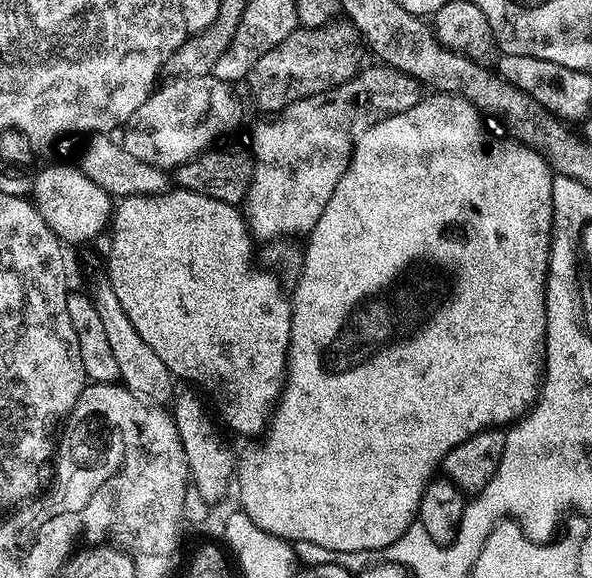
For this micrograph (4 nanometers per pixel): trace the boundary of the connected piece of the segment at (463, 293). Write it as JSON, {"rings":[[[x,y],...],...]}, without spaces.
{"rings":[[[430,93],[416,105],[412,105],[412,109],[404,109],[404,113],[396,113],[392,117],[372,125],[372,129],[368,129],[359,137],[348,169],[344,173],[344,177],[340,177],[340,185],[336,185],[324,213],[320,213],[320,221],[316,221],[316,225],[311,229],[304,243],[300,281],[294,286],[292,292],[288,374],[276,406],[268,419],[268,426],[264,431],[266,440],[259,447],[252,448],[243,459],[241,456],[236,463],[236,491],[238,487],[238,499],[242,502],[239,503],[240,509],[248,517],[252,517],[252,521],[256,521],[256,525],[260,525],[260,529],[264,529],[281,539],[288,539],[293,544],[300,541],[312,541],[312,545],[320,545],[335,553],[341,553],[341,551],[385,552],[410,528],[411,523],[417,520],[418,506],[424,497],[424,489],[435,478],[436,472],[442,466],[442,459],[448,452],[456,449],[456,445],[460,445],[460,441],[468,441],[468,437],[472,437],[476,433],[502,429],[507,425],[517,423],[538,400],[546,362],[546,274],[548,273],[548,253],[550,252],[552,185],[555,174],[544,161],[544,157],[540,157],[535,151],[524,145],[515,143],[509,137],[497,139],[496,136],[489,135],[482,122],[484,119],[480,112],[468,101],[464,101],[460,95]]]}

